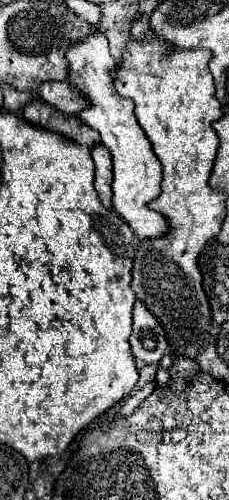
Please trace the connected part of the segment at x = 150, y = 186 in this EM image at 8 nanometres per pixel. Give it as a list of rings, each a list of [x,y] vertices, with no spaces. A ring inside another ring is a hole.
[[[95,26],[91,34],[71,44],[65,52],[69,62],[69,84],[87,100],[87,106],[77,114],[87,126],[101,134],[103,146],[113,156],[113,208],[123,216],[123,220],[143,238],[157,238],[165,234],[167,222],[159,212],[147,208],[147,202],[159,196],[161,190],[161,162],[153,154],[145,132],[141,130],[135,114],[133,100],[127,100],[115,90],[115,70],[117,60],[109,54],[107,36]]]

